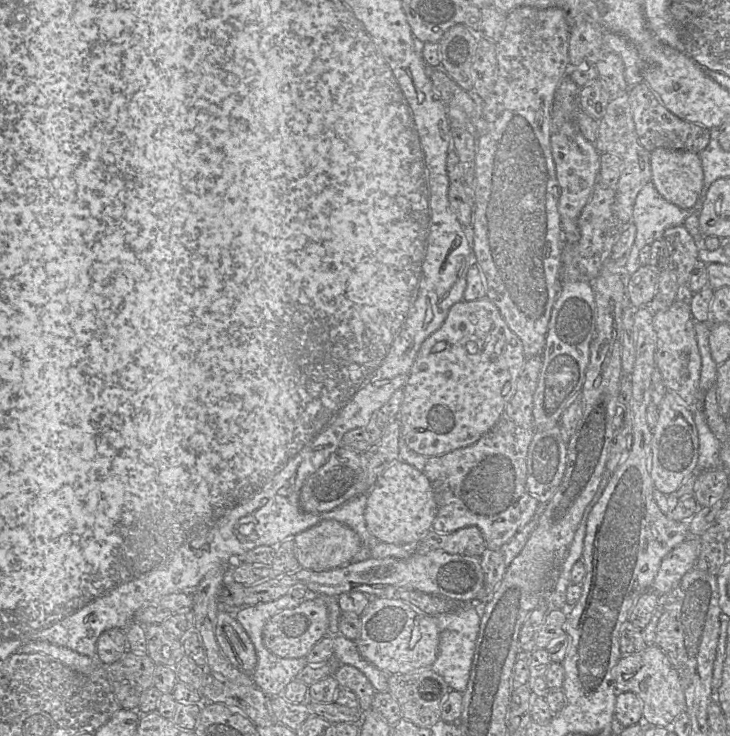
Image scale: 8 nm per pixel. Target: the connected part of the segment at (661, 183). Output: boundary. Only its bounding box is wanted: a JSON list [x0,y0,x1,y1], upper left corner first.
[650,148,704,209]

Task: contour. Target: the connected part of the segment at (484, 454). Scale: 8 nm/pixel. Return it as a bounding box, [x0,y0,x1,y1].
[424,355,542,549]

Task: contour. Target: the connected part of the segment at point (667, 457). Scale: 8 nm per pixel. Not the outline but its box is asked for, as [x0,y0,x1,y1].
[650,391,699,496]

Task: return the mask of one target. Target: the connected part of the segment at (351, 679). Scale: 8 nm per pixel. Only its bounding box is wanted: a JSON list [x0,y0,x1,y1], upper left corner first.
[333,665,376,712]

